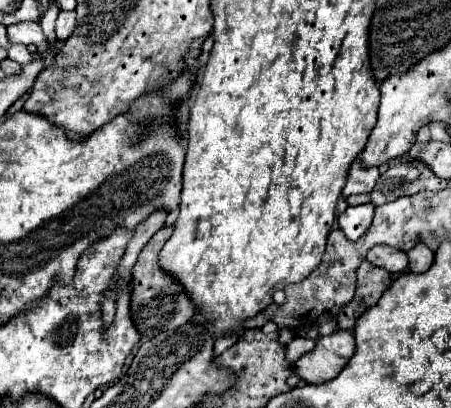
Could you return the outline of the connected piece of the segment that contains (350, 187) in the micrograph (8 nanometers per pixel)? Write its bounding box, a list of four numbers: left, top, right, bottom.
[343,159,379,199]

